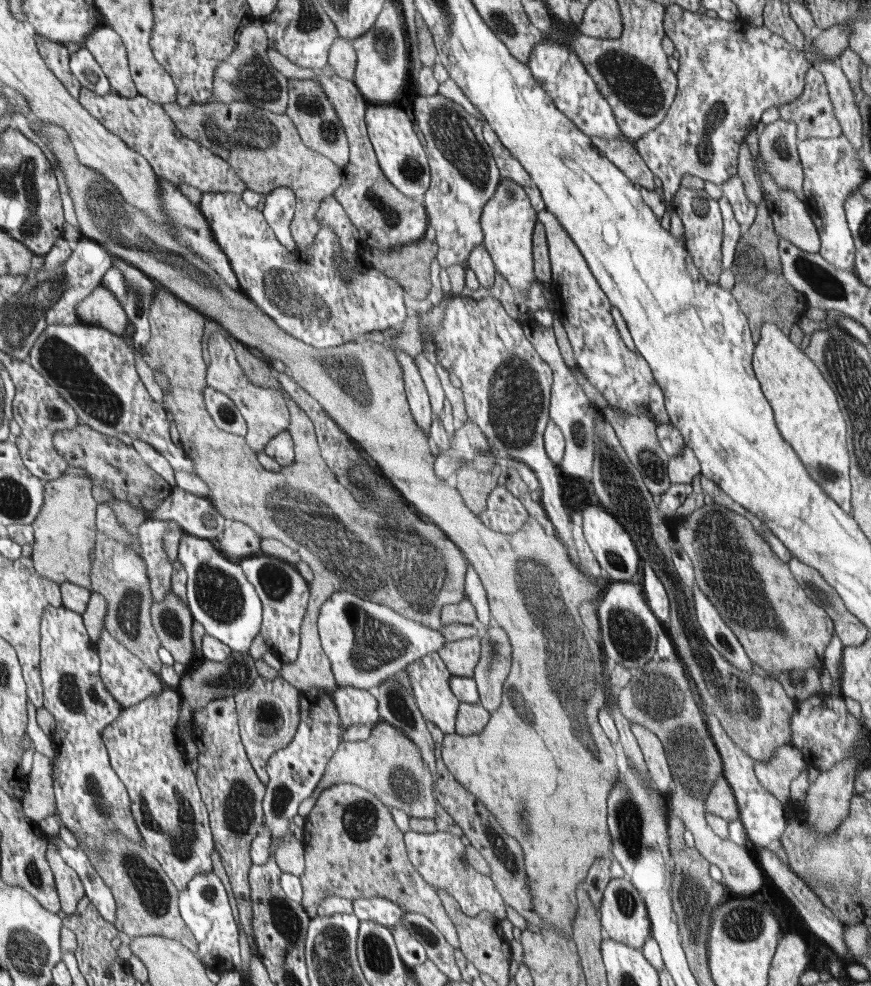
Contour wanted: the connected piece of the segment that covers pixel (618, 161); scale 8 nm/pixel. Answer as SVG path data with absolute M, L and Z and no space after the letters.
M600 137L593 139L593 144L597 145L600 151L633 183L654 191L655 173L648 168L645 159L637 151L633 142L624 138L613 138L612 140L602 140Z

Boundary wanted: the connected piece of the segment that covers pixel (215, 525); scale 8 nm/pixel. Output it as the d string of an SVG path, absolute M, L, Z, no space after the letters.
M174 487L172 496L164 500L152 520L174 520L184 532L202 539L218 539L224 534L226 518L210 500L205 500L180 487Z

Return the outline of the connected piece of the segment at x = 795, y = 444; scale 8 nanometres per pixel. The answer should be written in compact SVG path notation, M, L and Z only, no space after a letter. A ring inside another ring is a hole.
M766 323L761 328L758 352L754 352L753 371L766 388L770 405L774 404L774 416L778 416L778 428L786 436L790 447L800 458L812 480L816 481L838 506L851 513L851 481L849 478L850 456L846 433L849 428L841 414L838 400L830 383L819 368L798 349L789 336L775 324Z

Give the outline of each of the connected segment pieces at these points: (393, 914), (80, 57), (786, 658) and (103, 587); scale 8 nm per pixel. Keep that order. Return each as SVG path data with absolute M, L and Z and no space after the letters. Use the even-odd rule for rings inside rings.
M376 897L372 899L358 899L353 902L353 914L360 921L371 921L386 927L397 926L404 917L404 910L390 900Z
M81 47L74 52L70 57L69 65L72 66L74 76L81 81L82 88L89 88L100 96L110 92L111 84L108 77L86 48Z
M705 504L685 517L676 528L674 539L694 562L698 576L714 576L696 578L696 582L701 591L714 600L713 605L738 636L754 664L758 664L773 679L780 672L788 670L797 670L799 675L807 668L822 672L825 668L825 648L835 634L833 620L821 606L810 600L806 590L793 577L789 564L771 550L761 534L753 528L751 520L725 505Z
M97 531L95 558L92 568L93 593L100 593L108 601L105 628L134 656L137 656L154 675L159 676L163 663L158 658L158 636L152 623L153 591L145 560L132 546L120 544Z

